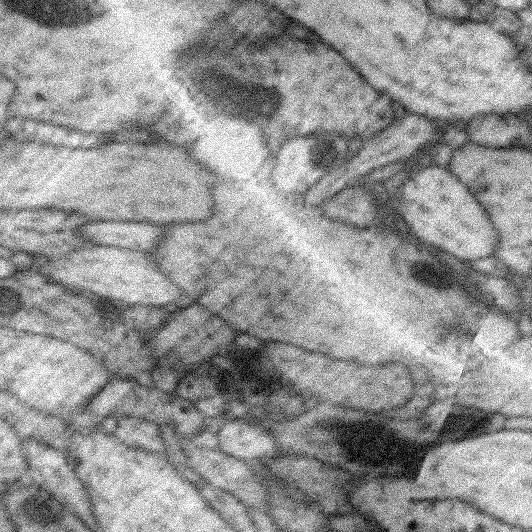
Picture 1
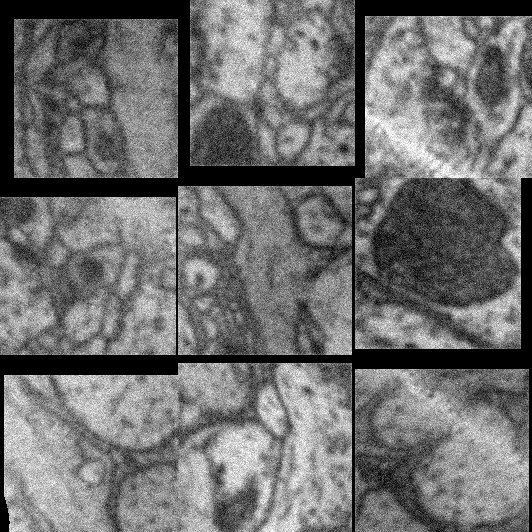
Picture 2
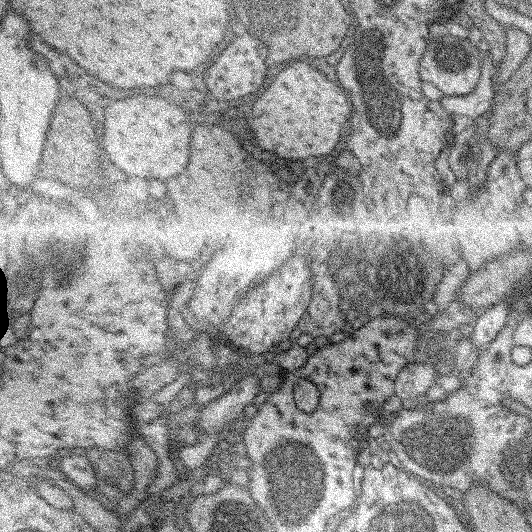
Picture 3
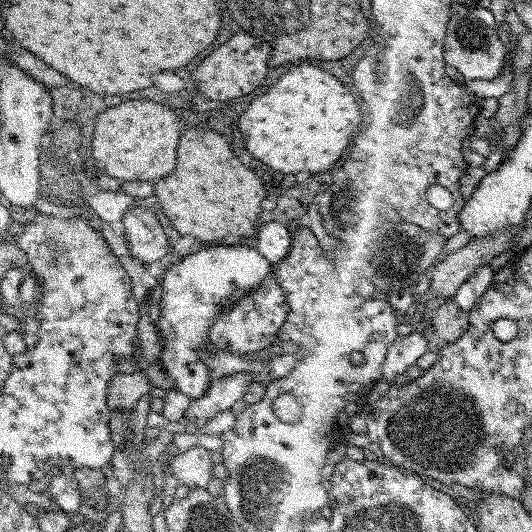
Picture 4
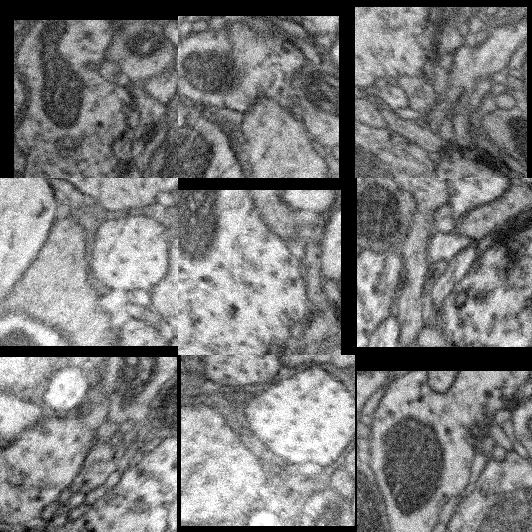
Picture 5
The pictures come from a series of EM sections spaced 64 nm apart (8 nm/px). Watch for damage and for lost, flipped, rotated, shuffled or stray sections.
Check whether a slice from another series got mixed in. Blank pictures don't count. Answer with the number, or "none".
1

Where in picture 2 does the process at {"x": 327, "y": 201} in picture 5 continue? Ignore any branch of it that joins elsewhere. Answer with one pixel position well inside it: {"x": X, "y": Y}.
{"x": 318, "y": 222}

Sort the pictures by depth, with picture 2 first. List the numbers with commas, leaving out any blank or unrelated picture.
2, 4, 3, 5

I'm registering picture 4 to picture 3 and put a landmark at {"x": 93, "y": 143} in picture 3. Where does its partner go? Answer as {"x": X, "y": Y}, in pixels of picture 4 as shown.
{"x": 90, "y": 153}

